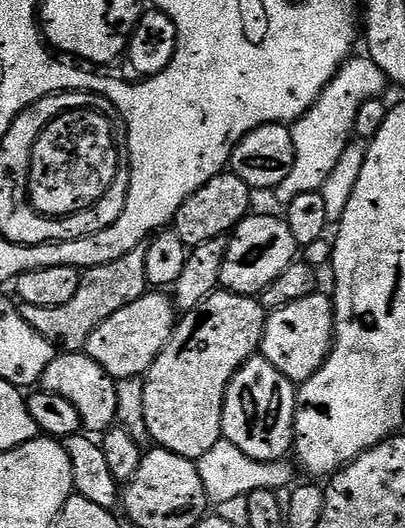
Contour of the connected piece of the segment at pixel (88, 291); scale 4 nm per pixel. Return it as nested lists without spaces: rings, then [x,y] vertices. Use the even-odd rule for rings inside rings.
[[[141,244],[134,248],[134,252],[126,252],[118,260],[110,264],[102,264],[93,270],[81,273],[78,292],[68,303],[62,304],[62,308],[34,308],[33,306],[21,305],[20,315],[47,340],[55,346],[57,351],[66,354],[75,354],[87,347],[90,336],[98,324],[110,320],[114,312],[122,312],[126,304],[134,304],[149,289],[146,280],[146,252],[147,245]]]

